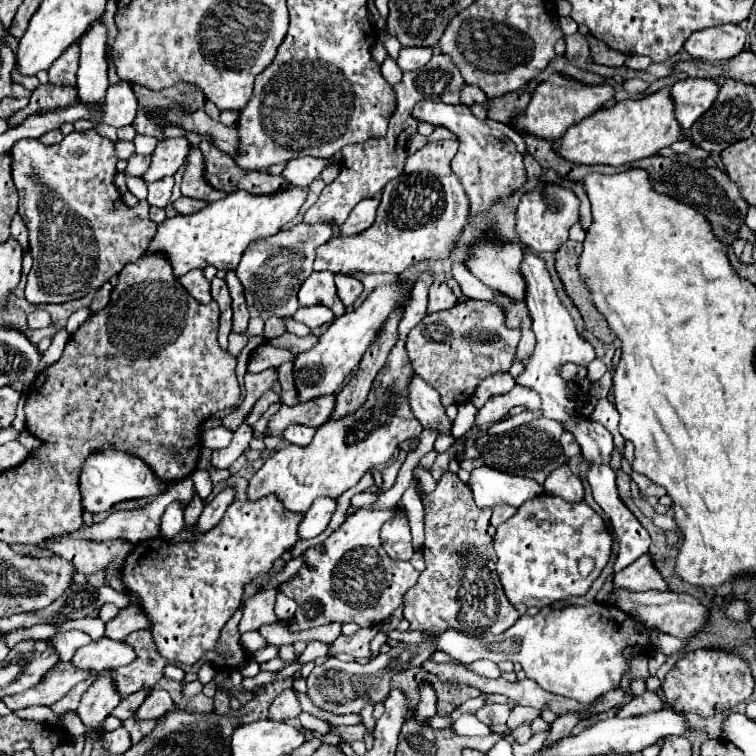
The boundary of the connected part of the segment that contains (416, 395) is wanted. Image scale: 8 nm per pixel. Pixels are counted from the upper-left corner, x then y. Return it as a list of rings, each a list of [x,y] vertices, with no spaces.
[[[416,373],[408,383],[408,403],[422,427],[440,429],[440,433],[450,433],[452,421],[446,417],[438,393],[430,385],[426,385],[426,381],[420,379]]]

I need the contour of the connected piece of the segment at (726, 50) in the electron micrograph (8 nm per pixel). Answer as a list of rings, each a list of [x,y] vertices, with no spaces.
[[[718,25],[692,33],[684,49],[700,61],[720,61],[736,57],[744,51],[746,33],[740,25]]]

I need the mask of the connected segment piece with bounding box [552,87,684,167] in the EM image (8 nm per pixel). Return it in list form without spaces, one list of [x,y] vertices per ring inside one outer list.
[[[670,87],[656,91],[638,101],[618,101],[610,109],[598,109],[580,123],[572,125],[558,141],[552,141],[552,149],[566,161],[578,165],[612,165],[620,167],[624,163],[650,157],[662,147],[680,141],[684,135],[674,117],[674,105],[670,97]]]

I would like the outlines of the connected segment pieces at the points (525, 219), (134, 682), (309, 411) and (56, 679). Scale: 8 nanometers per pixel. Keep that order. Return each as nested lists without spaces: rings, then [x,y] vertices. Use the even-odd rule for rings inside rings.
[[[538,183],[536,189],[524,193],[520,199],[520,205],[516,209],[516,233],[522,243],[528,245],[534,253],[558,251],[560,245],[568,239],[570,227],[578,221],[578,205],[578,197],[564,185]]]
[[[150,628],[130,633],[124,643],[134,647],[136,659],[130,665],[112,671],[114,687],[120,697],[136,693],[144,687],[152,689],[162,679],[164,665],[168,665],[168,661],[164,661],[164,657],[160,657],[160,653],[156,651]]]
[[[334,395],[332,397],[318,397],[316,401],[308,401],[304,405],[282,405],[278,409],[278,413],[274,413],[268,421],[266,433],[268,437],[280,437],[284,433],[284,429],[288,425],[308,425],[308,427],[320,427],[328,421],[328,413],[332,413],[332,403],[334,403]]]
[[[60,661],[52,669],[52,673],[48,673],[48,677],[44,677],[44,681],[40,681],[40,685],[24,691],[20,695],[2,697],[2,701],[10,711],[24,709],[30,705],[52,705],[58,699],[62,699],[74,685],[84,681],[84,677],[90,677],[90,675],[92,673],[80,673],[80,669],[72,669],[72,665]]]

